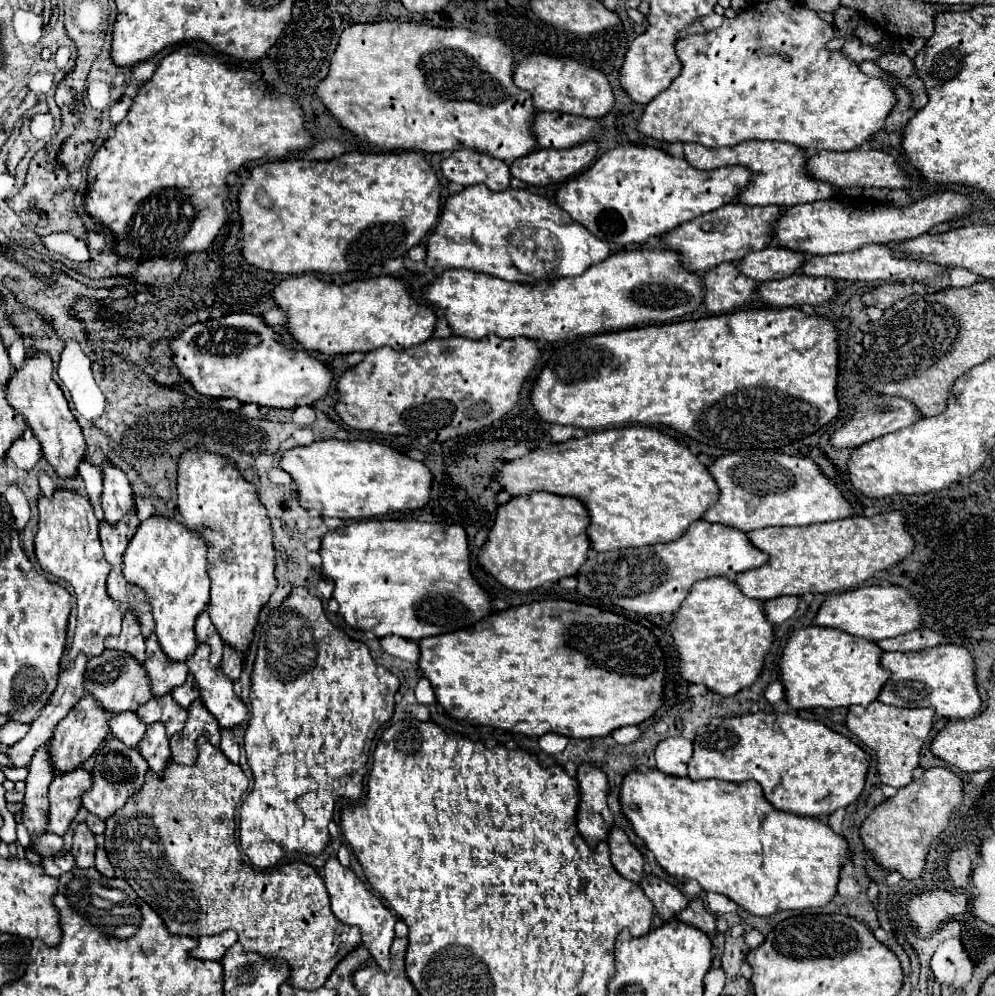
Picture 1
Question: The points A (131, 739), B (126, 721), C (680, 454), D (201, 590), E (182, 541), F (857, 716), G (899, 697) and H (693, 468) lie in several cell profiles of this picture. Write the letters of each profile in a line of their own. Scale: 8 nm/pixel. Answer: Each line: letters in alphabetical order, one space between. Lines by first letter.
A B
C H
D E
F
G

